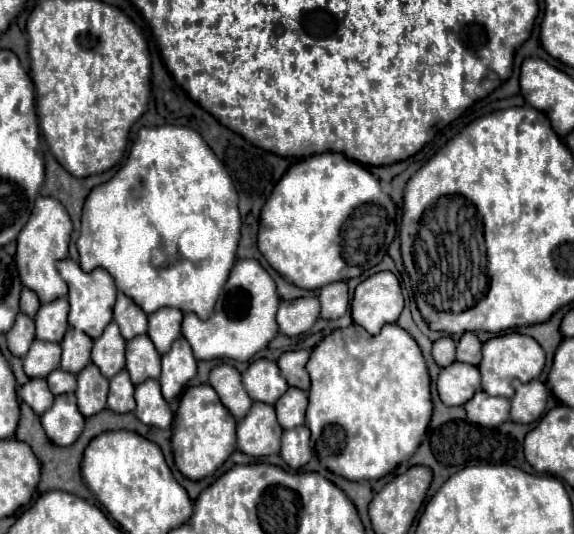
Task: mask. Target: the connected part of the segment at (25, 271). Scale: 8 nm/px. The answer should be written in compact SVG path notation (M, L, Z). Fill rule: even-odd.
M38 197L32 217L24 225L18 235L18 251L16 251L16 267L20 279L26 287L38 293L40 301L52 301L52 297L66 297L68 287L56 269L56 261L68 257L68 243L72 235L72 221L58 199Z

